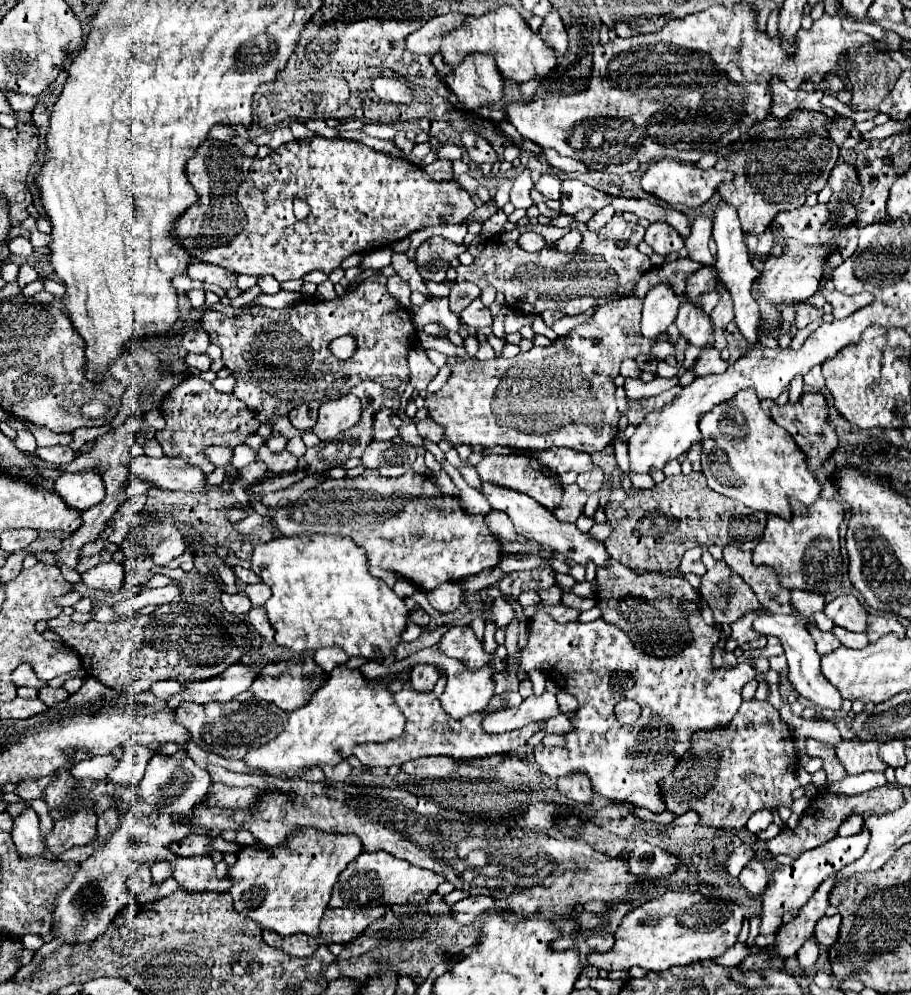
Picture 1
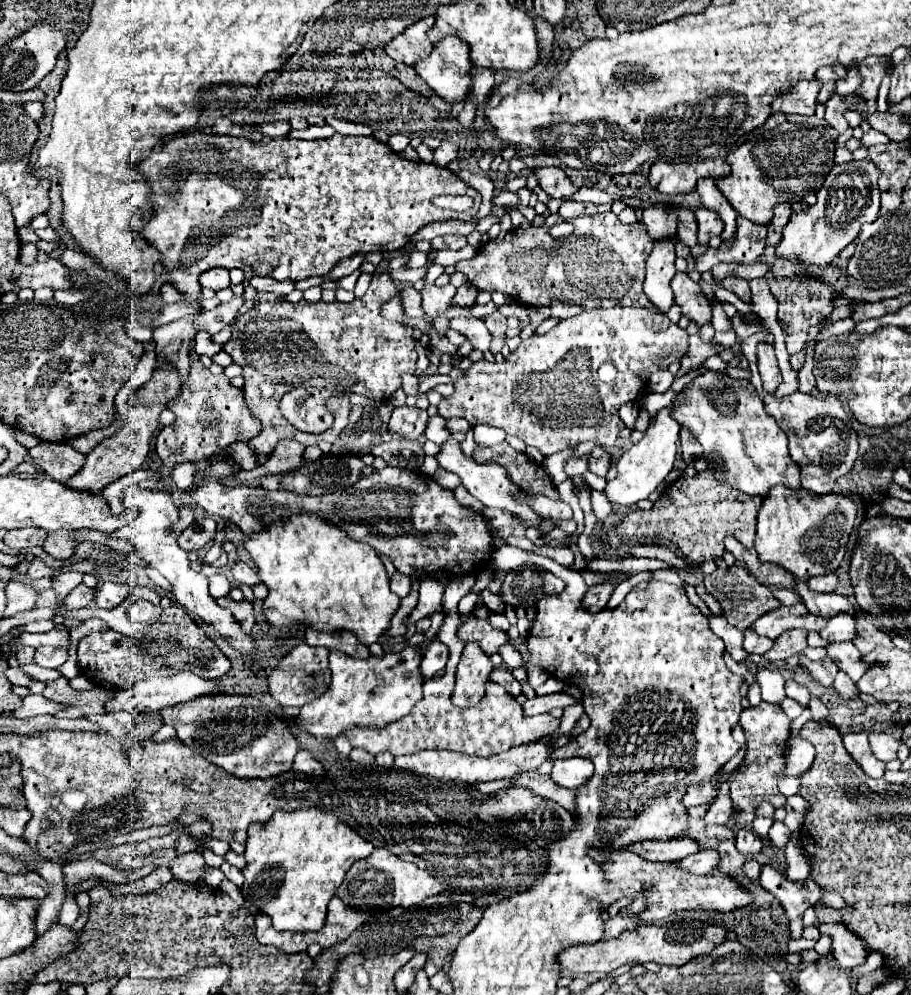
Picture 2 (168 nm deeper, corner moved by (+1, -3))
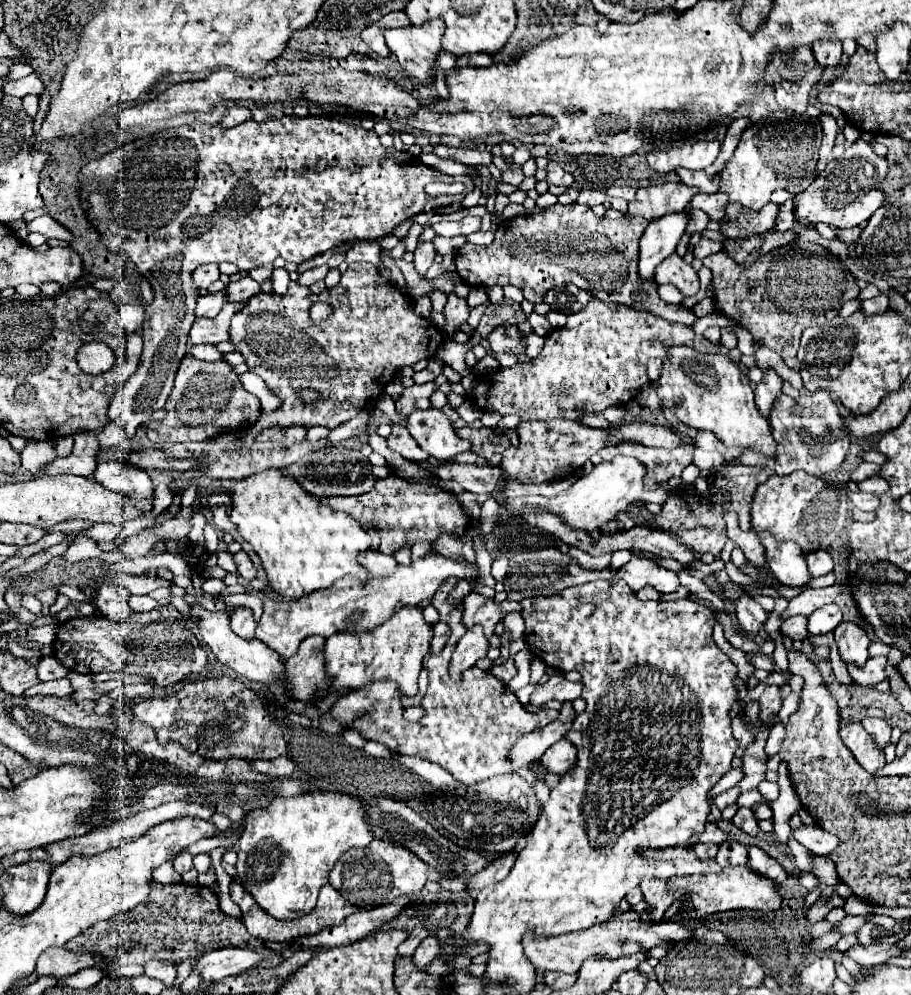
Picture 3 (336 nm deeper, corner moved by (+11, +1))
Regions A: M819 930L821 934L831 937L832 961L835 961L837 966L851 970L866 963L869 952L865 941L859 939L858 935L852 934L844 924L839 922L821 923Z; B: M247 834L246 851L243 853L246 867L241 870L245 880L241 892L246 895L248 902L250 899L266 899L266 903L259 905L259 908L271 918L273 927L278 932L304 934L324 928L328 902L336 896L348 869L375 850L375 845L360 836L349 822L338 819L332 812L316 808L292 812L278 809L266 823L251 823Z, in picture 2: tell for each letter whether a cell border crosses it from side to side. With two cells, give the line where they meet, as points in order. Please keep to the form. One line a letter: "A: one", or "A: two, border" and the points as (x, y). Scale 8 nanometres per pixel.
A: one
B: one

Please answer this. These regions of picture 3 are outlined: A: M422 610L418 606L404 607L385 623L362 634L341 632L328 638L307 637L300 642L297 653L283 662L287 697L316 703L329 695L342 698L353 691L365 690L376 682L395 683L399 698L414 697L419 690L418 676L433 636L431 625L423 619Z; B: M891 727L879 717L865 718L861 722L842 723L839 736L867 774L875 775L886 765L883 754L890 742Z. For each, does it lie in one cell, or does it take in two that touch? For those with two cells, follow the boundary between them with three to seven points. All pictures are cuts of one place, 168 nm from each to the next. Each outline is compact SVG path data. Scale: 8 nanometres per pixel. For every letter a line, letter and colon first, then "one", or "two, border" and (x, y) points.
A: two, border (325, 638), (322, 643), (322, 654), (327, 682), (313, 693), (310, 697), (311, 700)
B: two, border (861, 722), (860, 725), (869, 734), (874, 745), (882, 752)

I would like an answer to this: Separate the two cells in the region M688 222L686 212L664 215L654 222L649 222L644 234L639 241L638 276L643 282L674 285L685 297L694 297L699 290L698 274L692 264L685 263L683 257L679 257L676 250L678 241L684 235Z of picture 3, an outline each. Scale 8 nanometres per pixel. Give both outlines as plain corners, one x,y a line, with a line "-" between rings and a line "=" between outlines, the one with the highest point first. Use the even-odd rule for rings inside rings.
686,212
664,215
649,222
639,241
638,276
643,282
652,282
656,266
675,253
678,241
684,235
688,222
=
677,253
666,257
660,265
656,266
654,280
658,284
674,285
685,297
694,297
699,290
698,274
692,264
685,263
683,257

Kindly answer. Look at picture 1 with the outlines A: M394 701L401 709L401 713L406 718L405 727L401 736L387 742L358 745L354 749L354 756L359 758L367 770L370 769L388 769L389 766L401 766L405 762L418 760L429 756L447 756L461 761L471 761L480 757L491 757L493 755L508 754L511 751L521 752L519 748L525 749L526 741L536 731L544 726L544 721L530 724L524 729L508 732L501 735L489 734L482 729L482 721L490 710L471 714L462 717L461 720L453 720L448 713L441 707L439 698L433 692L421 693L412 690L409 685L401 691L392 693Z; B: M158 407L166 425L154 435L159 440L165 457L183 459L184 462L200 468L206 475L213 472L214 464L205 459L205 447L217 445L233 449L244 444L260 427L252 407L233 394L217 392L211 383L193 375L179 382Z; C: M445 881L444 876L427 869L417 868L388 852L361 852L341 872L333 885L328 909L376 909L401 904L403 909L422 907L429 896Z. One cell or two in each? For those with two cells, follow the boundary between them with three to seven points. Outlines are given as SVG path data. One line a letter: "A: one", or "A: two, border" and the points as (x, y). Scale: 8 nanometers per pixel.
A: one
B: one
C: one

